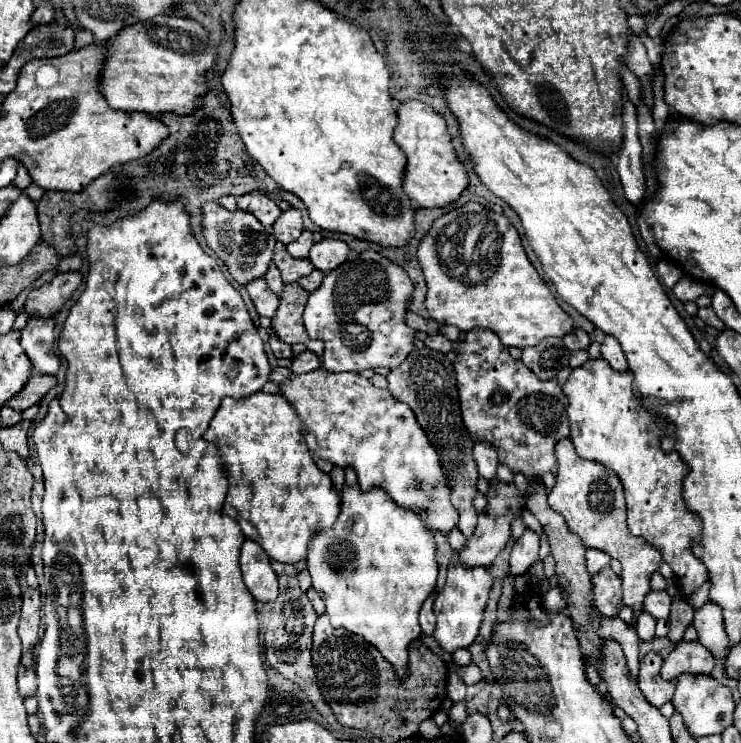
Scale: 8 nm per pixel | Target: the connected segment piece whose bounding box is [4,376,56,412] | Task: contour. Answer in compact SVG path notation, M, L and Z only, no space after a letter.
M30 376L30 380L24 384L24 388L4 406L12 408L16 412L22 412L22 410L34 406L54 384L56 384L54 376Z

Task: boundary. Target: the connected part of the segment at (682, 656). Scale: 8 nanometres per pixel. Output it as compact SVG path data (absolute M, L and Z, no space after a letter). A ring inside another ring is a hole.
M678 642L674 650L666 656L662 666L662 678L674 680L676 676L688 674L710 674L716 660L700 642Z

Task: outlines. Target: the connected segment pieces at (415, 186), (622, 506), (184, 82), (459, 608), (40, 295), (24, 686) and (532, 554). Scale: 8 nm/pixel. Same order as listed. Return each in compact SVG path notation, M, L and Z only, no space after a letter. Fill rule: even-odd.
M420 100L402 102L396 116L398 116L398 126L394 130L394 142L406 152L408 158L402 184L406 196L420 208L446 206L454 202L460 196L460 192L468 186L468 176L464 166L458 162L454 154L444 118Z
M562 438L556 444L558 458L558 474L556 486L548 494L548 504L564 516L568 530L576 534L586 548L598 548L608 552L612 558L618 558L622 565L622 598L624 604L632 606L638 614L642 610L642 602L646 592L650 590L650 574L658 570L662 560L660 552L652 548L644 538L636 538L630 534L626 526L626 502L624 488L616 472L598 464L594 460L584 460L576 454L570 438Z
M156 16L146 22L136 22L128 28L122 28L114 40L106 42L106 60L100 72L100 92L106 98L108 106L114 110L132 110L158 116L160 112L188 114L196 110L198 96L206 92L206 72L216 60L216 48L210 44L206 30L194 20L180 16Z
M458 558L450 560L448 566L448 578L434 602L434 614L436 614L436 628L434 628L434 638L440 644L440 648L448 654L452 654L456 648L468 648L480 628L482 622L482 612L488 602L488 592L492 586L492 576L486 572L486 568L476 566L476 568L466 568Z
M58 272L56 278L52 278L48 284L40 286L38 290L32 290L26 300L26 314L28 318L34 316L50 316L56 310L64 306L64 302L74 294L74 290L80 286L82 274L79 272Z
M20 666L20 670L18 670L18 690L20 690L22 698L36 694L36 674L34 674L32 668Z
M526 528L524 534L516 540L512 554L510 554L510 574L518 576L524 574L536 560L538 560L538 544L540 544L540 536Z

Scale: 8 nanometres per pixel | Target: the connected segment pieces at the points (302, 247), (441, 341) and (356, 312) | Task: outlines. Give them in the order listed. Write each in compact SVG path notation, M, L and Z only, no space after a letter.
M304 230L302 236L300 236L298 240L290 242L290 244L286 246L286 250L290 252L292 258L308 258L308 252L310 252L312 244L314 244L314 240L312 240L312 232Z
M434 334L434 336L428 336L428 338L424 340L424 344L426 344L428 348L436 350L436 352L442 352L442 354L446 354L446 352L450 352L450 350L452 350L452 342L450 342L444 334Z
M364 250L354 260L344 262L340 268L328 272L318 290L314 290L308 298L304 310L304 326L310 338L324 340L324 368L330 372L360 372L368 368L398 368L408 354L414 350L416 330L406 324L406 310L408 302L412 300L414 284L408 278L406 270L384 258L376 250Z

